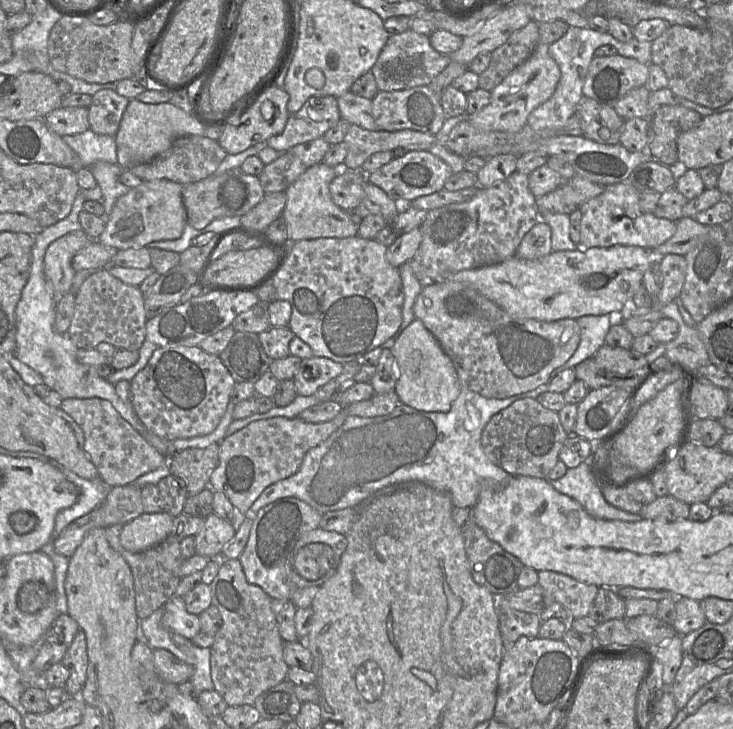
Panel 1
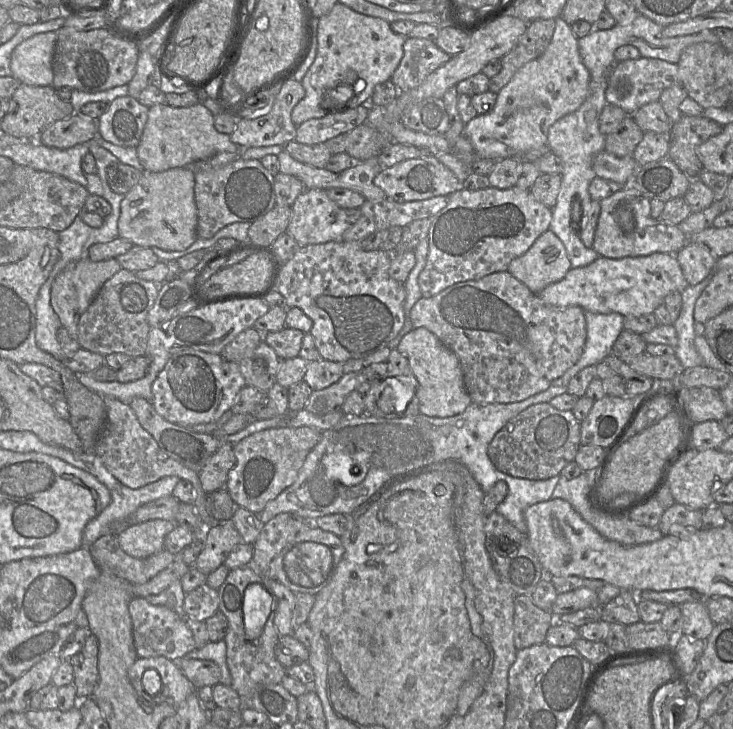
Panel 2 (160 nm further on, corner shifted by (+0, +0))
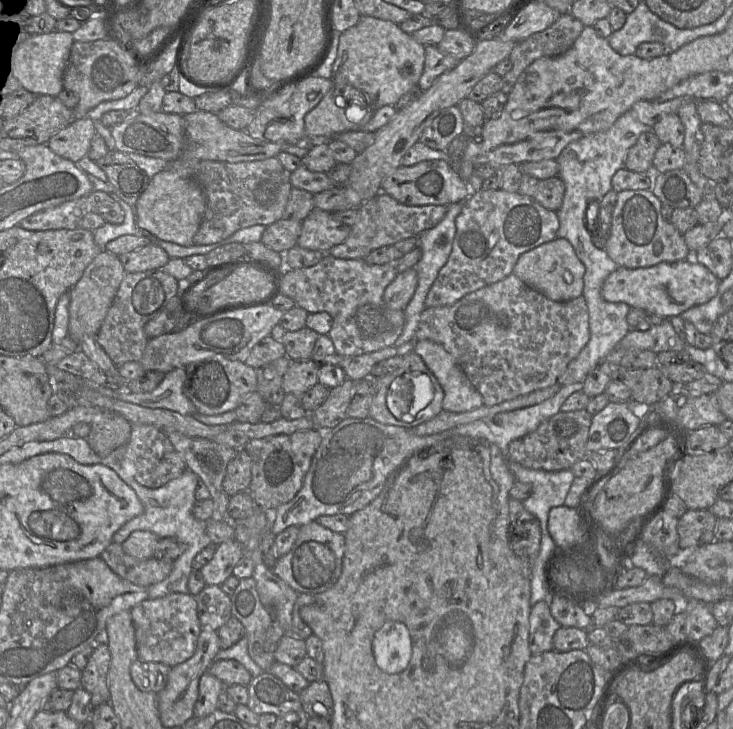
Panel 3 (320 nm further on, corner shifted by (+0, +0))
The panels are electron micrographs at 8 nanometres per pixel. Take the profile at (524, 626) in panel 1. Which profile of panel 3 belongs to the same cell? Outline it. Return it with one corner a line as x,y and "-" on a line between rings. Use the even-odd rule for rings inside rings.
546,601
534,604
529,615
528,639
532,655
553,650
553,636
560,627

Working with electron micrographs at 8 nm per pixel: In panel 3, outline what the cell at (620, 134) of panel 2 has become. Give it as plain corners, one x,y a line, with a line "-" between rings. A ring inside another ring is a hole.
652,131
643,132
624,158
624,168
642,173
653,172
653,158
662,142

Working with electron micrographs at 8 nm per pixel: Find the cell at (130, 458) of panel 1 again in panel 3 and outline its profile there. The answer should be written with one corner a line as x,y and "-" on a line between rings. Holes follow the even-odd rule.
132,424
131,435
125,444
124,458
131,459
137,467
135,481
147,488
156,489
179,477
187,469
186,463
172,445
167,435
158,428
146,424

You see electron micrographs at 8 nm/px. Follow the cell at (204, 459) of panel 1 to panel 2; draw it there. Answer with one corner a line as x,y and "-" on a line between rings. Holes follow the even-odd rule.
223,442
198,473
201,486
207,494
225,488
228,473
236,462
233,446
229,442

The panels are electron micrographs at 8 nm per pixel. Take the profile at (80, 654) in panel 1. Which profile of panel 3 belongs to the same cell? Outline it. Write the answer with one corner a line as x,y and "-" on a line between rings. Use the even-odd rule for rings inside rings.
99,644
94,649
86,667
81,671
81,687
91,694
94,707
109,702
108,671
111,654
107,644

